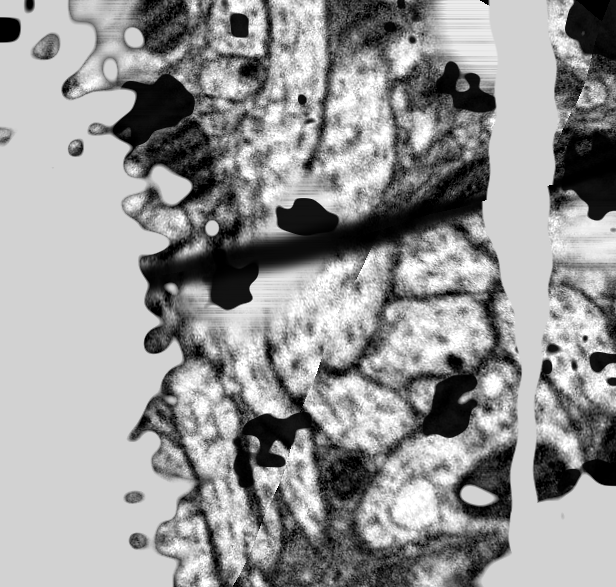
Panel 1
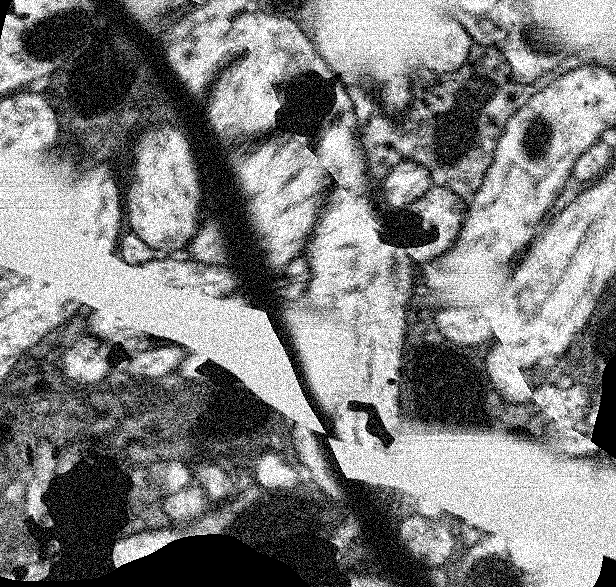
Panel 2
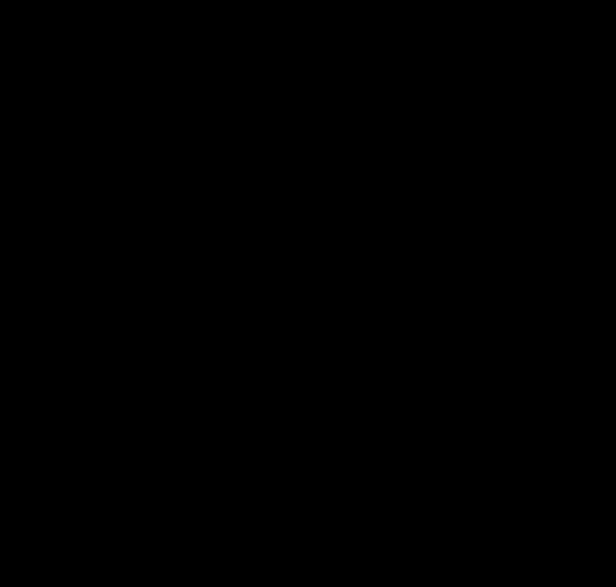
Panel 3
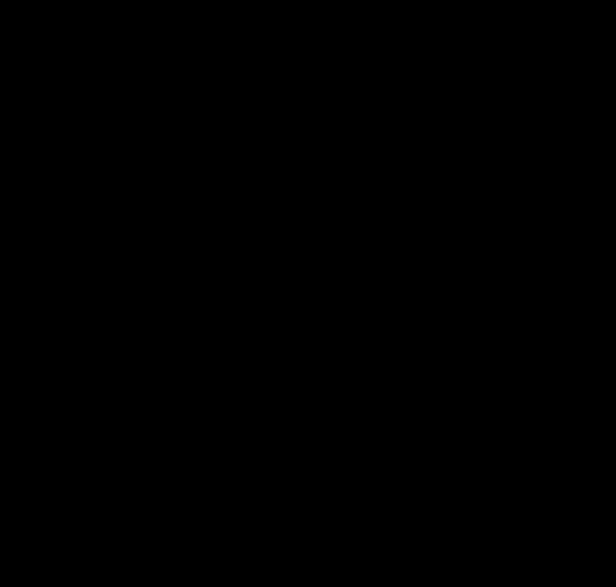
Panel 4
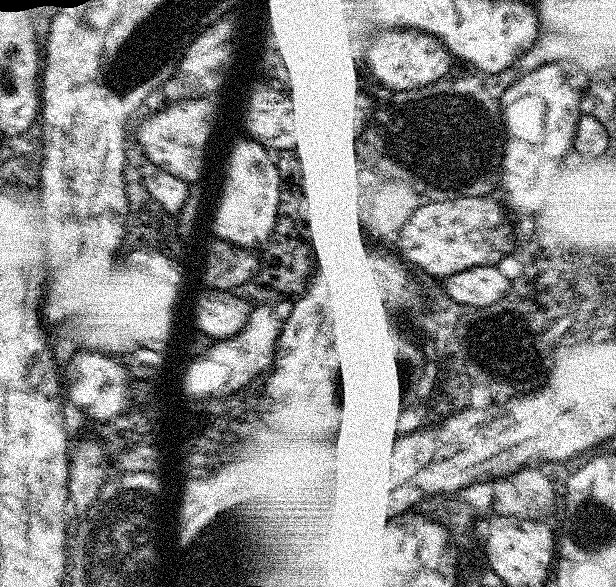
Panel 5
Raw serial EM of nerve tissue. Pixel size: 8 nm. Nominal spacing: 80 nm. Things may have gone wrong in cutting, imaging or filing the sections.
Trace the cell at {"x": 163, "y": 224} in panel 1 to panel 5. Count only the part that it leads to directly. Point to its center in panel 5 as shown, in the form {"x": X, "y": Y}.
{"x": 481, "y": 286}

